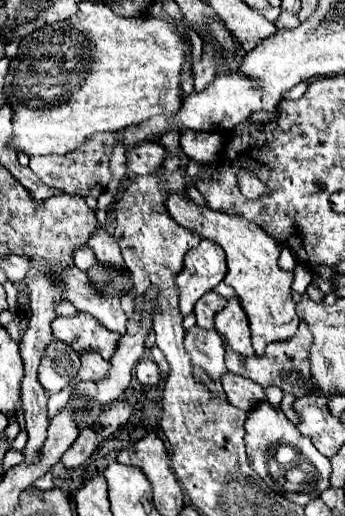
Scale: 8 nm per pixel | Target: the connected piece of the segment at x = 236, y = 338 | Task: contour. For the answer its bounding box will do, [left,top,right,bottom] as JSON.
[214,297,254,355]

